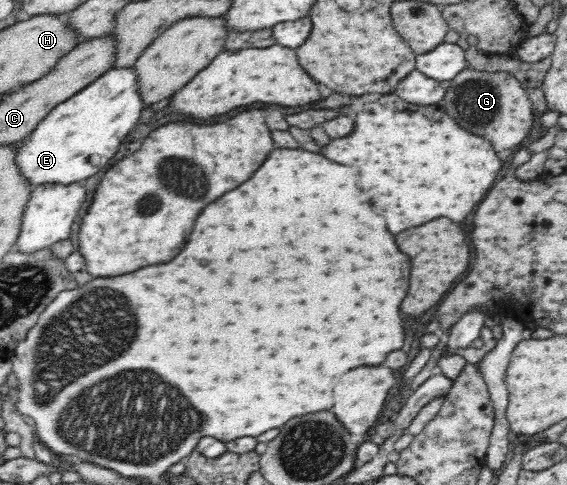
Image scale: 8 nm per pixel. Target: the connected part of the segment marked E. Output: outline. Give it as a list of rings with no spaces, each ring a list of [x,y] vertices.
[[[112,68],[70,99],[59,103],[40,121],[36,129],[22,141],[17,151],[18,167],[21,167],[22,173],[34,187],[44,183],[68,185],[68,183],[85,181],[98,173],[102,167],[106,167],[108,161],[118,153],[122,139],[136,127],[142,110],[146,107],[139,92],[138,74],[135,68]]]

